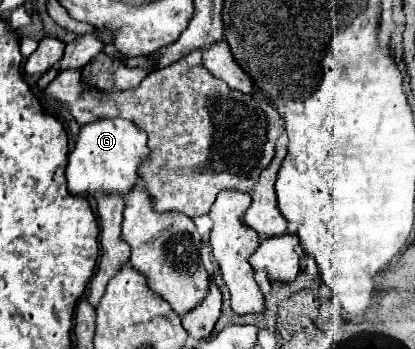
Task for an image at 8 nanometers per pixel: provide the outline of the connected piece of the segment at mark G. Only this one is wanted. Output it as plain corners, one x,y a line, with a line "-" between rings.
96,119
86,123
78,131
78,139
70,153
66,167
68,189
76,195
94,193
118,193
128,195
128,191
138,181
138,165
148,157
146,133
128,119

